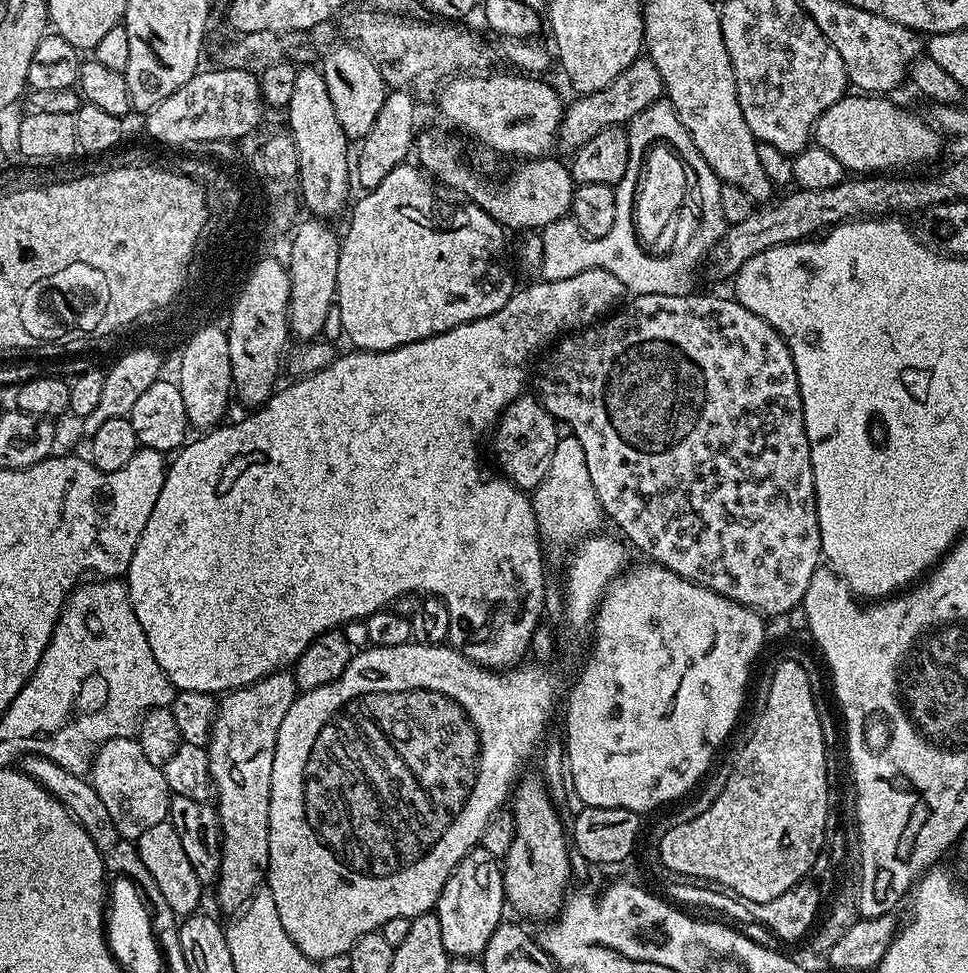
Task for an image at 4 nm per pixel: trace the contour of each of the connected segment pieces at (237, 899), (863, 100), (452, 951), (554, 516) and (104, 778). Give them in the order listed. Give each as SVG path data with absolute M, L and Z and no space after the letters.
M281 670L263 676L245 688L233 688L219 697L212 733L208 735L206 751L210 762L210 774L214 789L214 807L220 816L220 872L216 875L214 889L220 908L227 914L235 914L248 903L248 899L261 891L268 870L270 854L270 786L274 770L274 750L278 742L278 730L282 718L296 701L298 689L291 671Z
M845 94L817 118L814 144L826 154L834 154L849 173L884 174L887 168L924 164L939 154L941 133L928 124L922 117L899 108L887 95Z
M482 847L470 849L454 866L450 878L446 878L446 886L442 886L442 894L436 903L434 914L438 918L438 926L442 926L442 946L446 946L449 957L479 957L484 951L486 942L490 942L490 934L505 919L506 897L504 895L504 874L501 861L490 850Z
M571 434L561 435L550 458L550 470L546 478L531 493L532 509L541 541L552 548L568 548L588 539L597 531L602 521L598 494L594 482L590 482L590 469L586 467L586 454L582 442Z
M123 736L108 740L96 749L90 769L90 779L98 798L110 810L114 826L130 841L136 841L150 826L168 818L170 793L164 777L163 767L152 764L146 754L142 754L139 739Z

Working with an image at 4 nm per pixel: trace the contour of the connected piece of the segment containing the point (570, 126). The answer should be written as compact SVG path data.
M637 58L629 68L622 70L622 74L618 74L618 78L614 78L614 82L610 82L608 88L581 95L573 104L569 103L565 107L558 133L559 147L575 150L590 142L598 130L627 126L635 116L642 114L642 110L664 95L664 83L662 74L658 74L658 66L654 66L654 62L647 58Z

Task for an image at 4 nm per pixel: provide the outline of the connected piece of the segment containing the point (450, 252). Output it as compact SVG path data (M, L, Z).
M405 162L378 186L367 189L363 193L364 197L352 208L352 217L348 220L348 229L342 232L340 241L340 257L338 258L338 286L336 287L335 307L340 312L340 324L344 327L344 332L353 340L357 349L365 352L385 352L394 350L398 346L406 346L410 342L425 340L431 336L442 334L451 328L457 328L463 324L468 324L472 320L481 320L484 316L492 316L498 310L506 306L506 302L511 298L514 291L512 285L512 272L508 269L508 264L504 261L504 235L506 229L503 224L493 218L486 210L482 210L478 205L471 202L465 203L465 208L460 208L448 220L448 225L439 224L436 216L432 213L432 184L433 181L415 163Z

